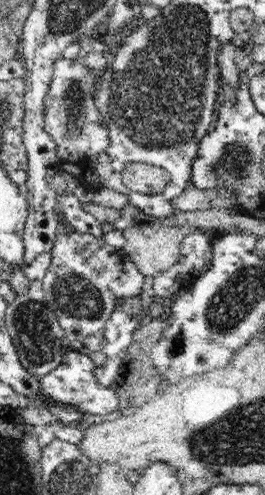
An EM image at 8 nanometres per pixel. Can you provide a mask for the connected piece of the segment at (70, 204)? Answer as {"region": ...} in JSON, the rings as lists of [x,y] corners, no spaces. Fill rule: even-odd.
{"region":[[[58,195],[57,205],[58,208],[65,213],[65,219],[74,228],[74,231],[79,234],[91,235],[96,238],[104,240],[102,237],[106,237],[104,231],[102,231],[100,223],[94,216],[84,212],[81,207],[81,203],[74,195]]]}

